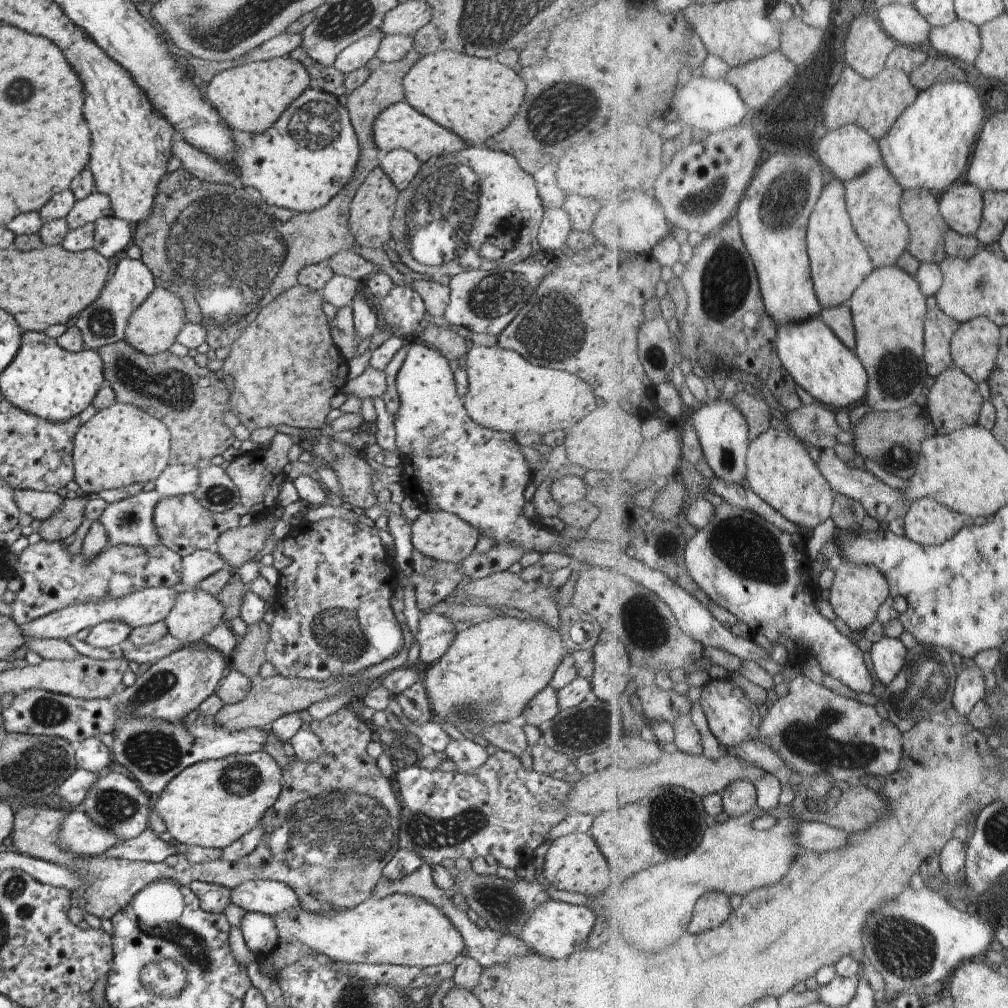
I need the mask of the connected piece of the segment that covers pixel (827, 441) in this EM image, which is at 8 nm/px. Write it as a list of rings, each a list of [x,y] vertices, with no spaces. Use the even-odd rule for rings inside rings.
[[[813,400],[801,409],[790,410],[787,420],[793,433],[802,442],[811,442],[822,451],[840,443],[855,447],[853,430],[844,430],[840,426],[837,412],[836,409]]]

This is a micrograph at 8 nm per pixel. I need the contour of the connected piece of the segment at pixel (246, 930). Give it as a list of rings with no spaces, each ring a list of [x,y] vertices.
[[[247,911],[241,922],[242,936],[253,953],[268,952],[278,939],[276,924],[270,915]]]

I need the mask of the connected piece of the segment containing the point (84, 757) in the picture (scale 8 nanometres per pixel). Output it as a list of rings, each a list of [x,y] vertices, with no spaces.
[[[87,738],[75,747],[77,766],[80,769],[86,769],[99,775],[111,764],[111,750],[99,738]]]

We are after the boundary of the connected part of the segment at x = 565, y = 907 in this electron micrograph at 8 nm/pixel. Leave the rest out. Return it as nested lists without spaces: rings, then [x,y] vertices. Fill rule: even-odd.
[[[548,900],[540,904],[522,928],[521,939],[529,949],[550,959],[568,958],[572,953],[581,951],[598,939],[596,916],[587,905],[574,905],[558,900]]]

